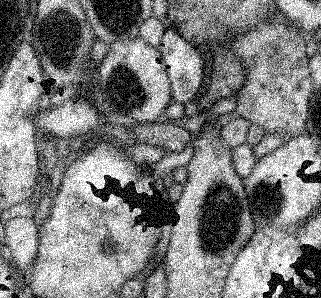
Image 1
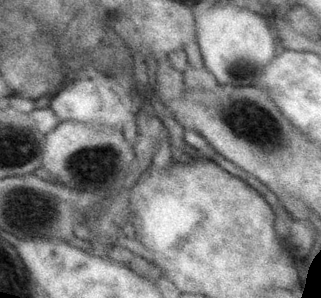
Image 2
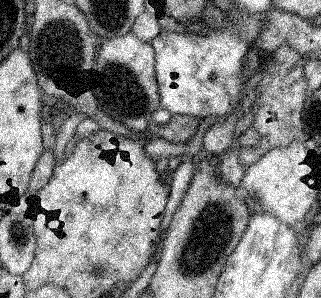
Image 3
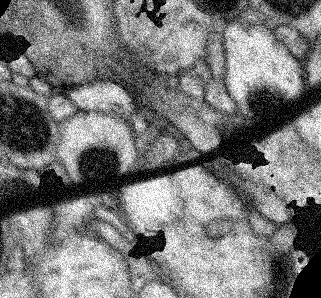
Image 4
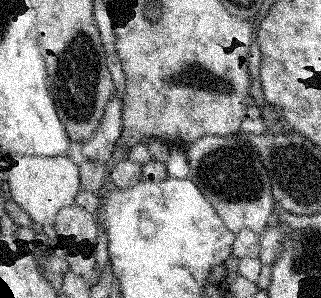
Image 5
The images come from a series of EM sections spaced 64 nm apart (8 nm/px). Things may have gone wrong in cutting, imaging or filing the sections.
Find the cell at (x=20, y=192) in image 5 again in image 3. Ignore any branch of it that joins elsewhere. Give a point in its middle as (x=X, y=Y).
(x=284, y=183)

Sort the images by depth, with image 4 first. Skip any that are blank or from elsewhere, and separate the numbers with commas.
4, 1, 2, 3, 5

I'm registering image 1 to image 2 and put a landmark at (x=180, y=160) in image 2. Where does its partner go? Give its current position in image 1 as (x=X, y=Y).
(x=157, y=171)

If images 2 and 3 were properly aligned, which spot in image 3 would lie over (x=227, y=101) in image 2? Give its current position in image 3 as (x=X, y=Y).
(x=228, y=196)

